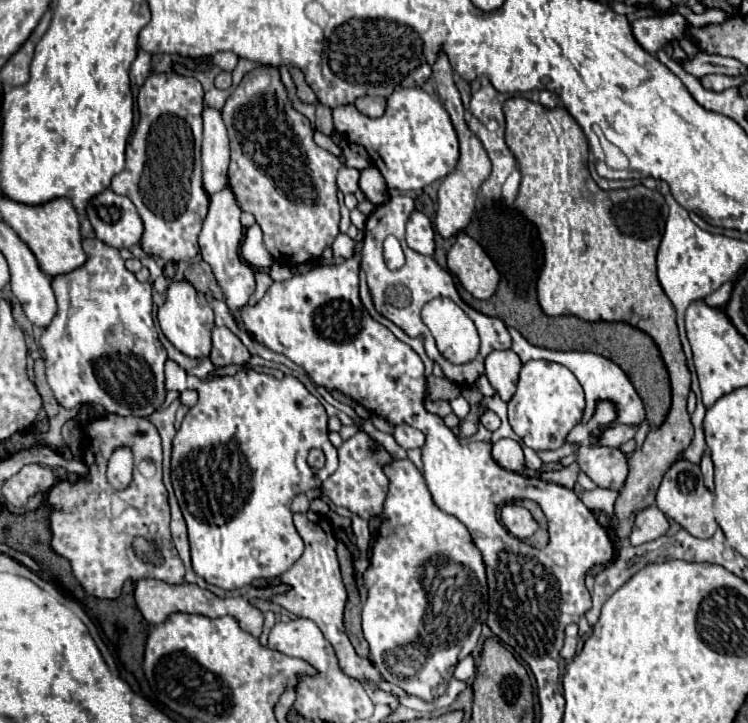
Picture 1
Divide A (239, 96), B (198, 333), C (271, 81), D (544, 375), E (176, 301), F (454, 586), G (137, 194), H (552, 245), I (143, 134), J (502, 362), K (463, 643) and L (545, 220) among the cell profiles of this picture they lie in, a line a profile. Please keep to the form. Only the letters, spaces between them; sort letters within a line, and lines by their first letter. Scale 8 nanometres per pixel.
A C
B E
D
F K
G I
H L
J

